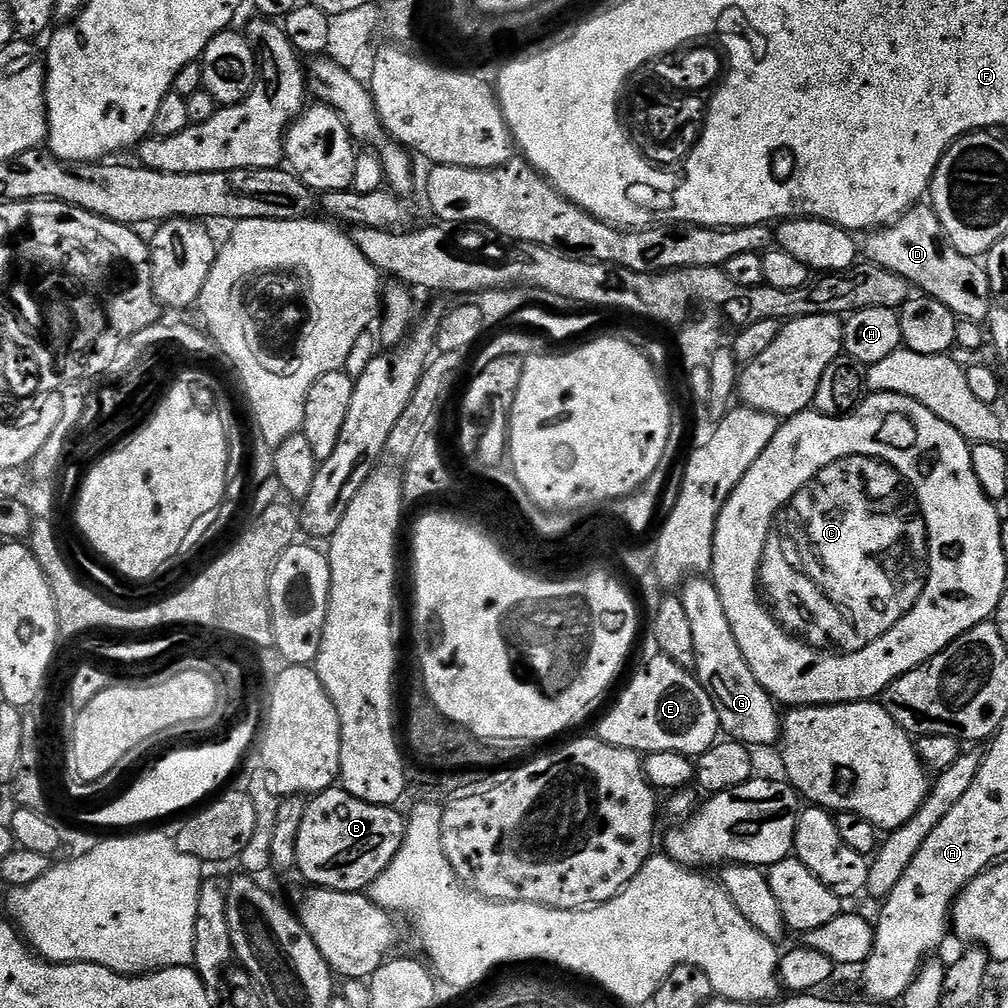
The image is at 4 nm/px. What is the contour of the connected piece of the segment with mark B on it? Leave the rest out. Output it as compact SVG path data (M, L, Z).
M333 786L327 788L324 792L317 792L308 800L308 809L306 810L306 818L302 818L302 827L298 829L298 858L296 859L296 868L306 879L309 885L317 888L329 888L335 892L359 892L371 889L373 882L378 878L378 874L382 874L390 866L390 862L394 862L394 858L398 854L398 850L402 850L402 842L404 835L408 829L405 813L396 812L395 807L385 806L383 804L371 804L370 802L362 802L362 798L354 798L344 789L343 786Z

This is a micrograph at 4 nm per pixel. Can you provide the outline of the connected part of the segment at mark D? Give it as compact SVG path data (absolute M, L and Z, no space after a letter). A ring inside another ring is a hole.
M921 202L908 209L899 220L895 221L891 226L885 226L879 230L872 230L863 237L862 252L864 252L871 263L882 266L886 270L890 270L894 274L898 274L902 278L906 278L906 282L923 295L934 298L938 302L942 302L942 306L946 306L958 318L973 320L983 325L988 319L988 312L994 307L994 297L992 287L988 281L988 270L983 263L977 262L971 256L964 256L952 245L948 240L947 234L944 232L942 222L938 218L938 214L927 203Z

